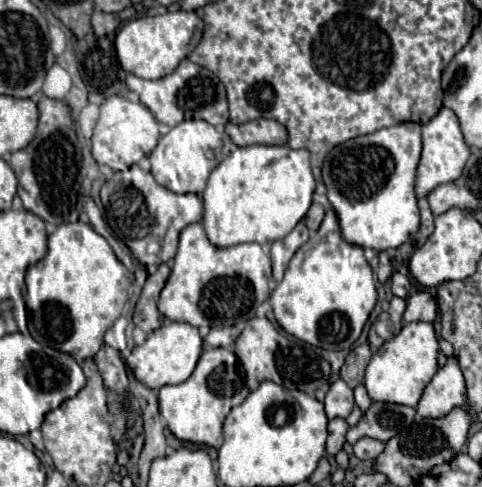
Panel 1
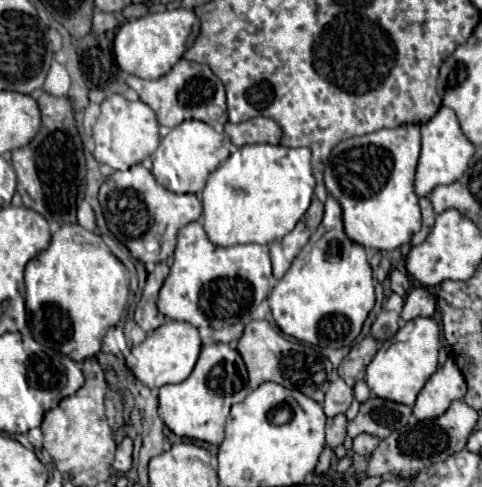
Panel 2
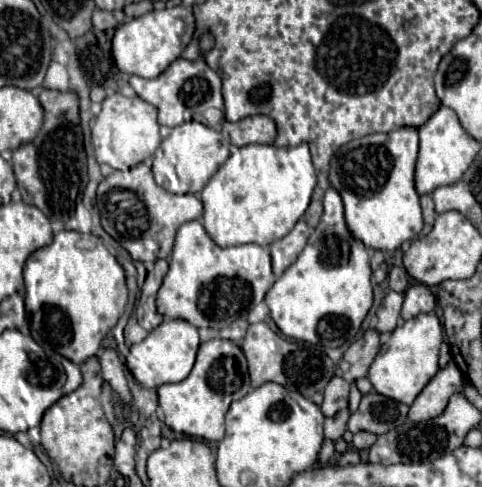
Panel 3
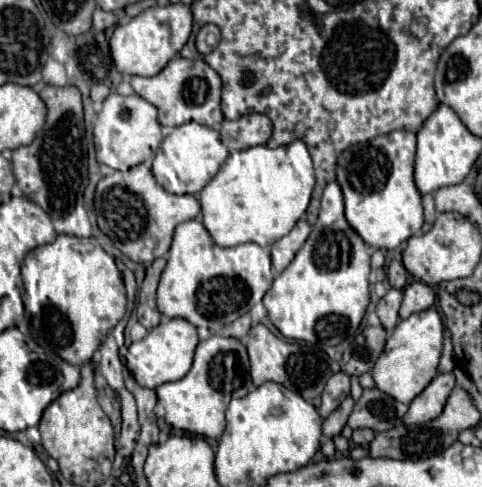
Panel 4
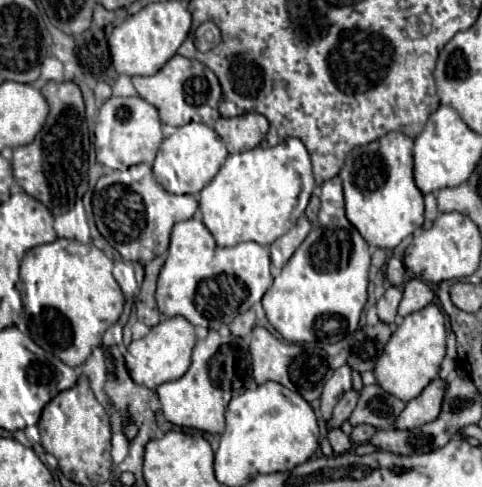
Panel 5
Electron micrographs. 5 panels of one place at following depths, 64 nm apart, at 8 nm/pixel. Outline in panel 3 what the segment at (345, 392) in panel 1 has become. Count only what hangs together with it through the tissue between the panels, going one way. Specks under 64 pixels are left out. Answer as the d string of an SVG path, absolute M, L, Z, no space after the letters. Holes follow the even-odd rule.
M334 376L326 384L326 390L324 390L324 402L320 406L322 414L324 416L334 416L338 410L346 408L348 406L348 390L350 390L350 384L344 378Z

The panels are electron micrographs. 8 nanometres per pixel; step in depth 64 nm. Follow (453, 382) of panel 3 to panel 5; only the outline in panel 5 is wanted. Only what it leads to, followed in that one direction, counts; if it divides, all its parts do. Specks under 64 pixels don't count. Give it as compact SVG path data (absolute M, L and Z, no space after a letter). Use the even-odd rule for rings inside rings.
M436 378L432 380L426 390L422 390L420 396L416 396L414 400L410 400L404 408L404 412L400 412L400 416L396 418L394 428L396 430L412 430L418 428L426 422L432 422L438 414L440 414L440 404L446 392L446 382Z

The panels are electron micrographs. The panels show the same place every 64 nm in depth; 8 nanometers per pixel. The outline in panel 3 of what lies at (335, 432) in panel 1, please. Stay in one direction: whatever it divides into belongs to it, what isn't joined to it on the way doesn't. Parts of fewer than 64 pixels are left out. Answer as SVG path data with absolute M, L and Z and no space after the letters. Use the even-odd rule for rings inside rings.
M342 408L340 412L336 412L336 416L330 416L324 420L324 436L330 440L338 440L342 438L344 430L346 430L346 422L348 422L348 408Z

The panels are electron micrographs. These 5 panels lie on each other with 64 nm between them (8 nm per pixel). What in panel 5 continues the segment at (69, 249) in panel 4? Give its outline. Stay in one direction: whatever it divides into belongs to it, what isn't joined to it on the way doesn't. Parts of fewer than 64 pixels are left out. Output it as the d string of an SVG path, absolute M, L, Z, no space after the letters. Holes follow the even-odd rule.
M58 238L56 242L36 246L26 252L20 264L20 281L18 288L22 297L24 310L30 314L30 336L40 344L40 348L52 352L68 366L82 366L84 360L92 354L96 346L102 344L102 336L112 326L124 308L124 296L118 282L112 276L112 260L104 256L92 242L80 244L78 240Z

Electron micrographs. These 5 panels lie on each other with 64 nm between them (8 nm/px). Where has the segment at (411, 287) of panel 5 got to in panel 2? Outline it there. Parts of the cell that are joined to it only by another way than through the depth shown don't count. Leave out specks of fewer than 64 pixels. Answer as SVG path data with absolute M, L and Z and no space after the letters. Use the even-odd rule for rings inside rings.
M418 286L406 294L402 318L414 320L418 316L432 316L434 310L436 310L436 298L424 286Z

